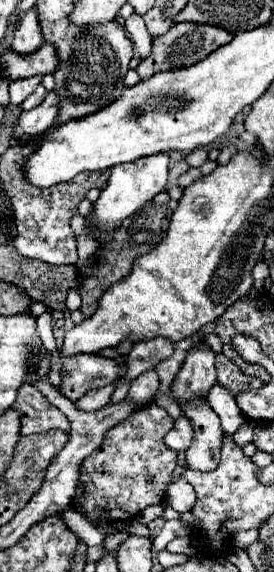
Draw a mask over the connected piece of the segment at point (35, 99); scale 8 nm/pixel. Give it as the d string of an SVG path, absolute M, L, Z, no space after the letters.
M38 85L36 87L36 91L22 103L22 109L24 111L30 111L30 109L34 109L34 107L38 107L40 103L42 103L42 99L46 97L46 89L44 89L44 85Z

